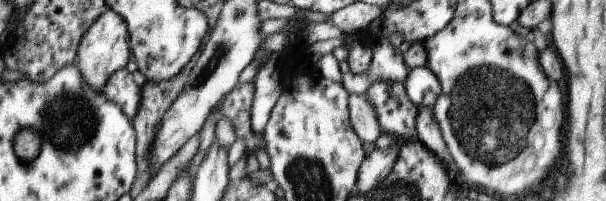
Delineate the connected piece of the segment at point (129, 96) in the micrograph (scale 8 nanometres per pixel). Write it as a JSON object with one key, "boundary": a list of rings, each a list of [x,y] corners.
{"boundary":[[[127,68],[119,69],[117,73],[111,75],[109,81],[105,83],[103,92],[111,103],[117,103],[123,109],[123,113],[131,121],[134,120],[141,103],[142,88],[137,86]]]}

